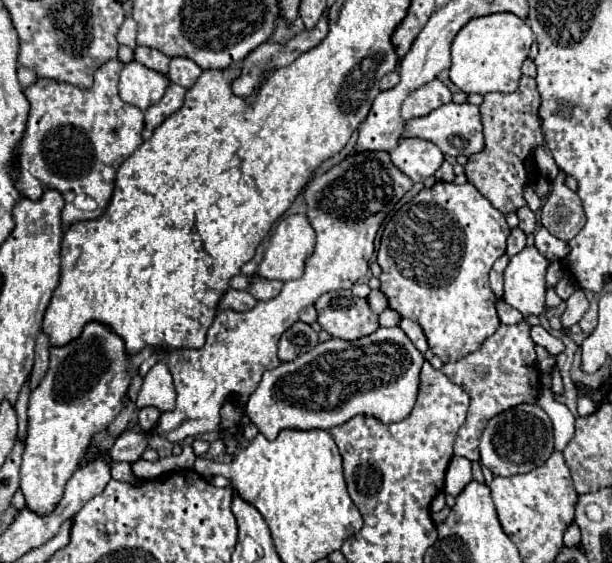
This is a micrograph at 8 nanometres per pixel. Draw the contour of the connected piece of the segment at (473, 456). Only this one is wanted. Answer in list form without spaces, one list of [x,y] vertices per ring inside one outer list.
[[[520,321],[516,325],[500,325],[494,335],[490,335],[480,349],[468,353],[460,361],[446,363],[442,373],[456,385],[460,385],[470,395],[470,409],[464,425],[458,431],[454,445],[454,455],[462,455],[470,461],[478,461],[478,443],[486,423],[516,405],[536,403],[540,395],[540,371],[536,365],[536,343],[530,337],[530,323]]]

